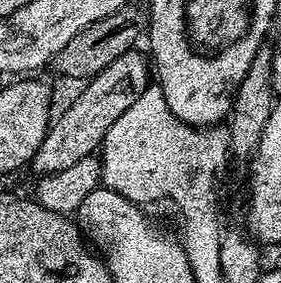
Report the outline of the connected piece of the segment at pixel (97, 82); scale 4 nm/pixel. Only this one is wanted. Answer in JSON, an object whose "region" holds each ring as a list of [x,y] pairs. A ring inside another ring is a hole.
{"region":[[[138,50],[120,54],[116,62],[108,62],[94,79],[85,81],[83,88],[86,89],[63,110],[62,117],[59,120],[57,117],[46,129],[44,142],[40,142],[40,150],[36,150],[32,161],[32,168],[38,171],[39,177],[68,170],[68,166],[80,162],[80,158],[95,155],[101,149],[104,134],[112,130],[112,122],[116,122],[116,118],[120,118],[151,83],[152,68],[147,57],[143,53],[142,56]]]}

